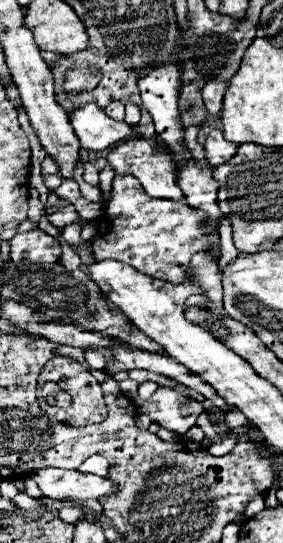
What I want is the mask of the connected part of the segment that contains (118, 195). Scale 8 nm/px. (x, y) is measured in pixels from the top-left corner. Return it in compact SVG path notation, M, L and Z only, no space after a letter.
M114 176L112 184L112 196L106 202L104 216L100 218L100 226L96 236L92 238L92 252L96 260L118 260L126 262L138 272L144 272L148 276L156 276L158 280L168 280L172 284L186 282L188 276L188 264L192 254L202 250L216 248L218 236L204 232L204 214L196 208L188 208L186 204L162 200L162 198L150 198L144 188L140 188L140 182L134 176Z

